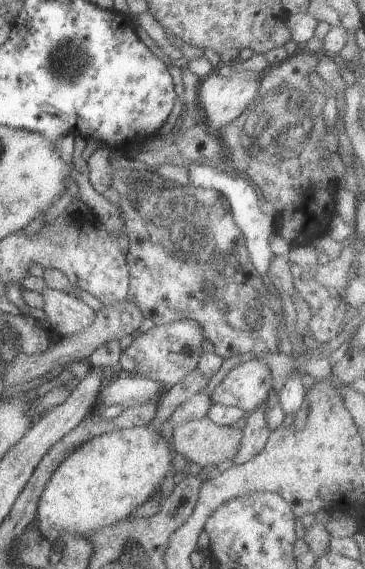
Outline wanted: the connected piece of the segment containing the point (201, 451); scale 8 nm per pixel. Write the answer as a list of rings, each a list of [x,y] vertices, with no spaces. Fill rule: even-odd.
[[[210,418],[188,421],[172,429],[175,453],[180,453],[196,469],[217,467],[238,455],[242,430],[216,425]]]

